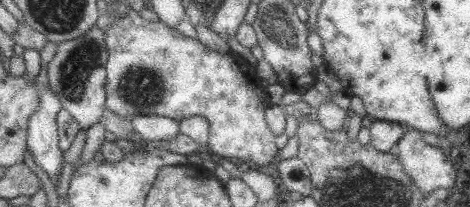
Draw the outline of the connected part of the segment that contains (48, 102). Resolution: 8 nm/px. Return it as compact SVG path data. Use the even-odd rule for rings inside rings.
M39 88L42 93L42 107L31 120L29 150L35 162L43 168L52 181L62 176L66 154L60 148L60 126L58 114L64 109L61 98L53 89Z

